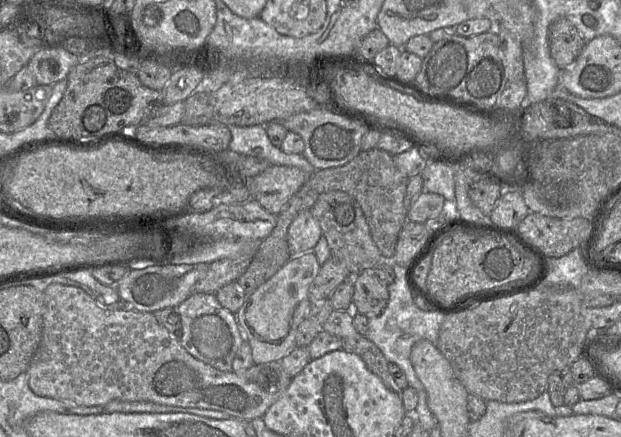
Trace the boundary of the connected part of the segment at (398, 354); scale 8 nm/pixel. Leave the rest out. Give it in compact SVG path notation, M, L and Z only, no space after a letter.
M393 264L393 270L395 280L388 285L389 300L387 306L381 314L368 319L368 330L365 336L377 345L388 362L395 363L403 370L408 386L413 387L418 393L419 391L425 391L425 388L411 363L411 348L415 342L421 339L426 339L437 345L439 329L446 315L431 308L430 311L421 310L414 302L414 292L410 287L405 266Z

